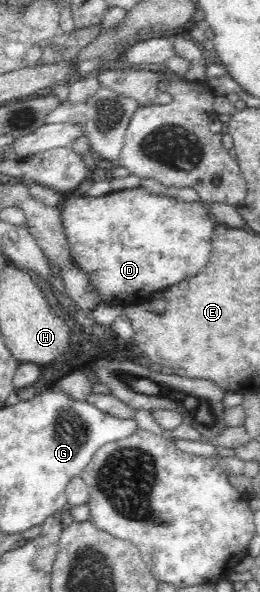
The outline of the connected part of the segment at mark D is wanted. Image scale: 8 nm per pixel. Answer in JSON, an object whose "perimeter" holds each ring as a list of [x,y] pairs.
{"perimeter":[[[142,186],[100,197],[81,196],[74,191],[72,197],[64,201],[60,215],[72,262],[88,276],[89,284],[99,295],[99,303],[115,306],[148,301],[152,293],[164,292],[174,284],[198,275],[208,264],[213,231],[218,224],[210,213],[210,204],[183,202],[170,193],[155,194]]]}

